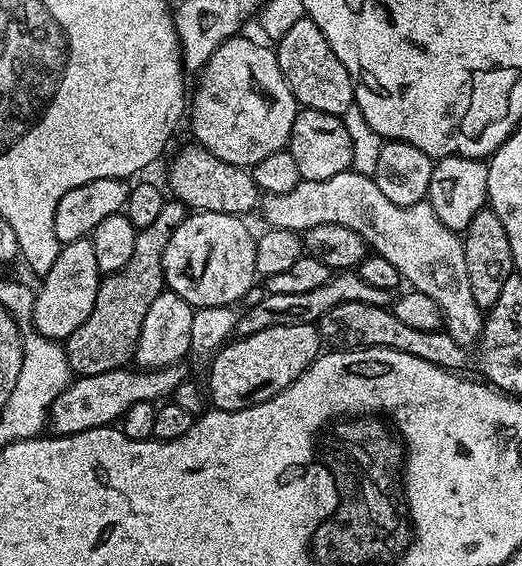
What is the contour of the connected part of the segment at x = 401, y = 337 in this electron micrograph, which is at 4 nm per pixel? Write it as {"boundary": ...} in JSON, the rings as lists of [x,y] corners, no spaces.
{"boundary":[[[346,301],[346,305],[334,305],[330,313],[320,318],[321,340],[329,348],[342,351],[359,351],[361,349],[379,349],[381,351],[397,351],[410,353],[410,357],[422,357],[422,361],[430,361],[430,365],[438,365],[451,371],[459,368],[465,352],[448,336],[447,330],[423,331],[414,329],[398,321],[398,317],[388,307],[366,305],[362,301]]]}

